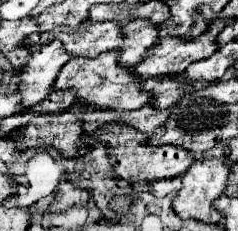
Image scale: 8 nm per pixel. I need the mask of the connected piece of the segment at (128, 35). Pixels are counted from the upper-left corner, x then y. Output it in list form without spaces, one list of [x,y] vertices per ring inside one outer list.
[[[134,19],[132,23],[122,25],[122,35],[124,41],[118,47],[118,63],[122,67],[134,67],[142,59],[142,55],[146,55],[146,51],[158,41],[156,25],[148,19]]]

